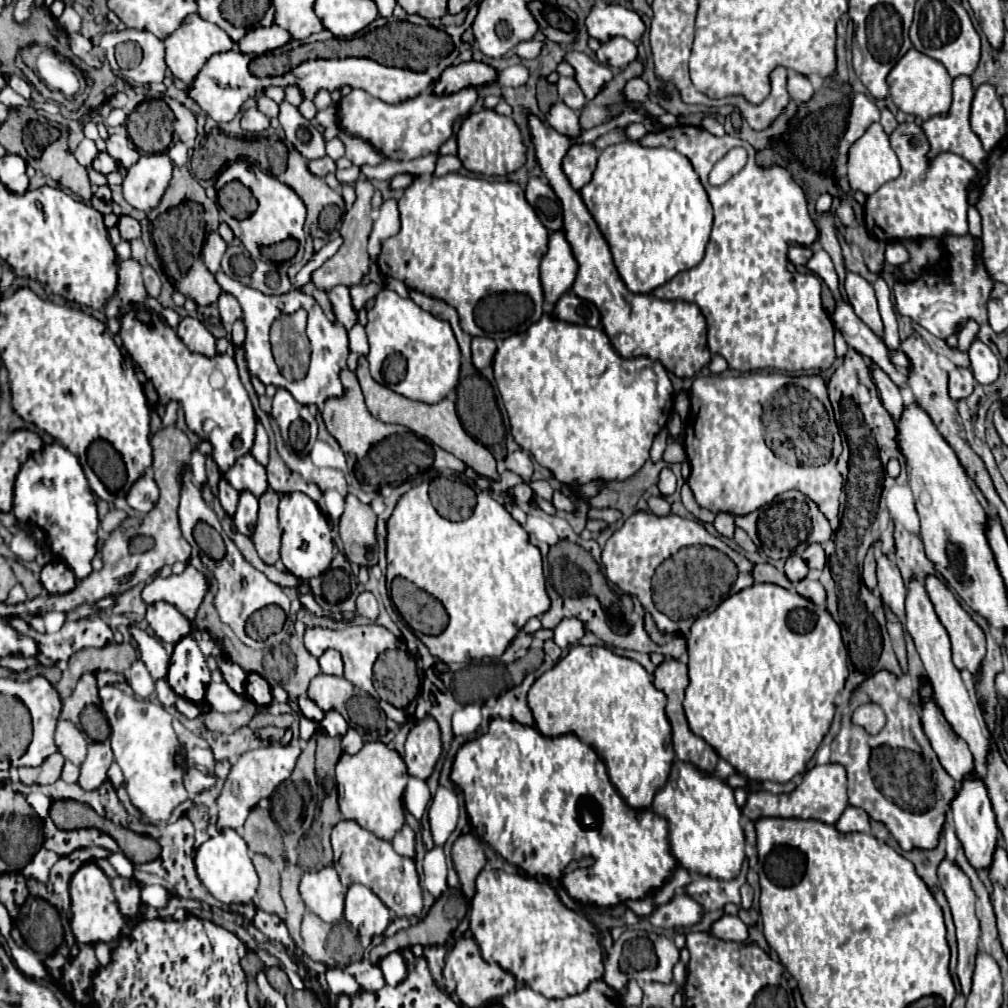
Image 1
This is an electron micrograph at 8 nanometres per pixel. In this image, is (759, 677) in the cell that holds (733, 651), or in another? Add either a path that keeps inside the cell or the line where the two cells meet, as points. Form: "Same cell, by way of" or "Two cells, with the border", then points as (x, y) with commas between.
Same cell, by way of (742, 649)

